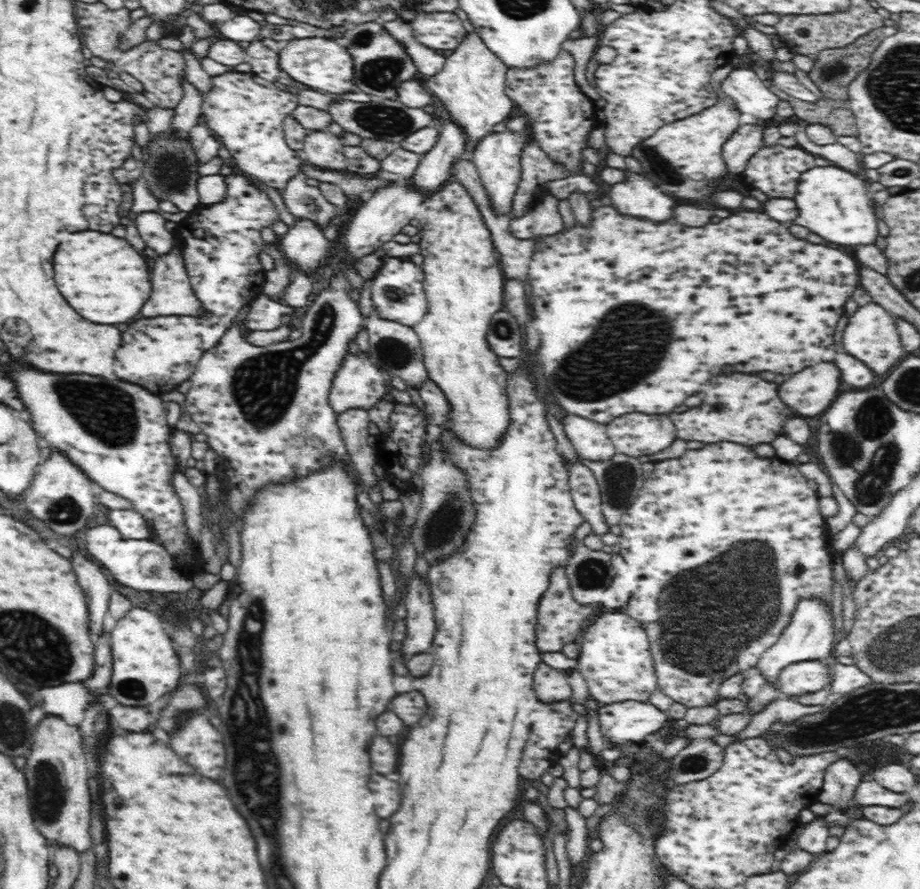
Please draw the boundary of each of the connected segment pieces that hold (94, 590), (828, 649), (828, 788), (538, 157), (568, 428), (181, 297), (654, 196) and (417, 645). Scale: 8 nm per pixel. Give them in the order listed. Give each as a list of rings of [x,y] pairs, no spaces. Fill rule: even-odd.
[[[80,550],[72,554],[72,564],[80,586],[84,588],[83,593],[88,603],[90,620],[92,620],[90,622],[92,636],[99,635],[104,616],[109,611],[110,596],[113,593],[112,584],[100,569],[100,565],[86,557]]]
[[[803,598],[795,606],[789,623],[783,628],[778,640],[764,654],[755,666],[755,671],[764,673],[768,681],[777,682],[778,673],[792,663],[818,660],[823,661],[833,654],[833,646],[839,639],[836,630],[836,612],[834,605],[820,598]]]
[[[848,758],[836,760],[826,768],[824,774],[824,786],[818,796],[819,802],[837,804],[838,810],[847,810],[851,807],[852,792],[862,780],[862,772],[856,768],[856,764]]]
[[[528,144],[522,152],[522,176],[512,199],[511,218],[522,218],[549,194],[546,184],[560,178],[568,178],[568,169],[552,160],[538,144]]]
[[[575,414],[564,416],[561,425],[580,457],[601,461],[611,459],[617,453],[608,438],[606,425]]]
[[[173,240],[174,249],[170,254],[162,256],[156,260],[152,272],[150,272],[150,280],[152,280],[152,296],[148,298],[148,302],[142,306],[142,316],[144,318],[156,318],[156,316],[184,315],[184,316],[206,316],[204,303],[194,293],[190,284],[190,277],[182,262],[181,248],[179,248],[179,240]]]
[[[624,170],[623,181],[613,184],[609,197],[612,205],[624,214],[642,216],[648,220],[668,220],[676,206],[672,196],[666,196],[660,185],[654,184],[646,174]]]
[[[419,574],[408,582],[406,596],[407,615],[406,636],[401,640],[398,651],[403,660],[408,661],[420,653],[432,653],[432,640],[436,632],[435,614],[428,583],[419,579]]]

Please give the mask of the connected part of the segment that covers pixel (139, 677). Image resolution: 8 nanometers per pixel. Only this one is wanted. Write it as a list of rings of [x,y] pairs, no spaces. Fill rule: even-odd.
[[[134,607],[124,618],[118,619],[110,632],[112,641],[112,694],[120,705],[152,704],[164,692],[170,692],[178,686],[180,676],[180,657],[176,653],[174,641],[164,630],[168,625],[155,612]],[[124,680],[124,690],[118,686]]]

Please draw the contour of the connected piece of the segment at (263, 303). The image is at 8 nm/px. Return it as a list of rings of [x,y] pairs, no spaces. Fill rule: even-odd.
[[[264,294],[257,296],[245,310],[242,320],[248,331],[270,331],[282,327],[282,316],[291,314],[294,308],[281,300],[272,300]]]

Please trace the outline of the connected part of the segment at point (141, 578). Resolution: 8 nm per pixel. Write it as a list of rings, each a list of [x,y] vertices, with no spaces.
[[[112,523],[89,527],[85,534],[88,552],[94,556],[94,560],[98,560],[99,564],[108,568],[118,582],[128,584],[134,590],[188,594],[195,588],[192,578],[188,578],[188,575],[176,569],[172,553],[168,553],[168,550],[154,539],[140,540],[121,536]]]

